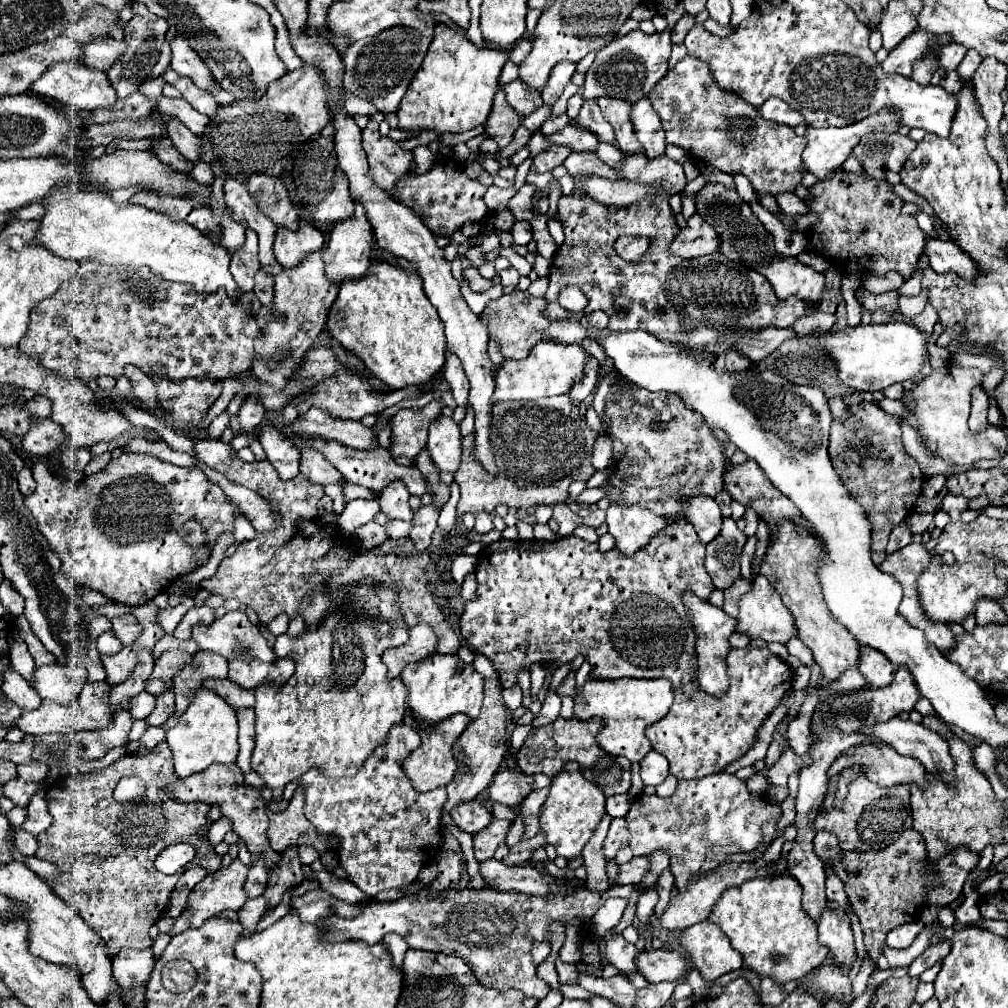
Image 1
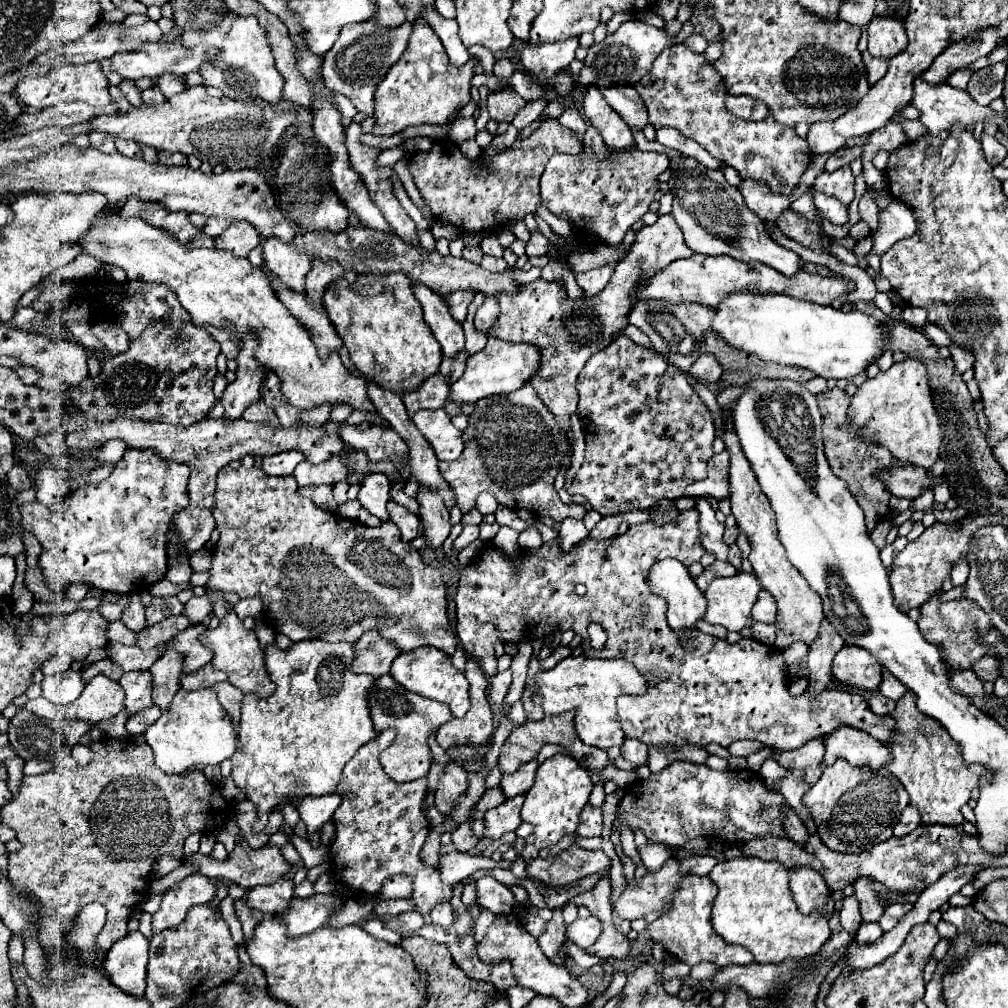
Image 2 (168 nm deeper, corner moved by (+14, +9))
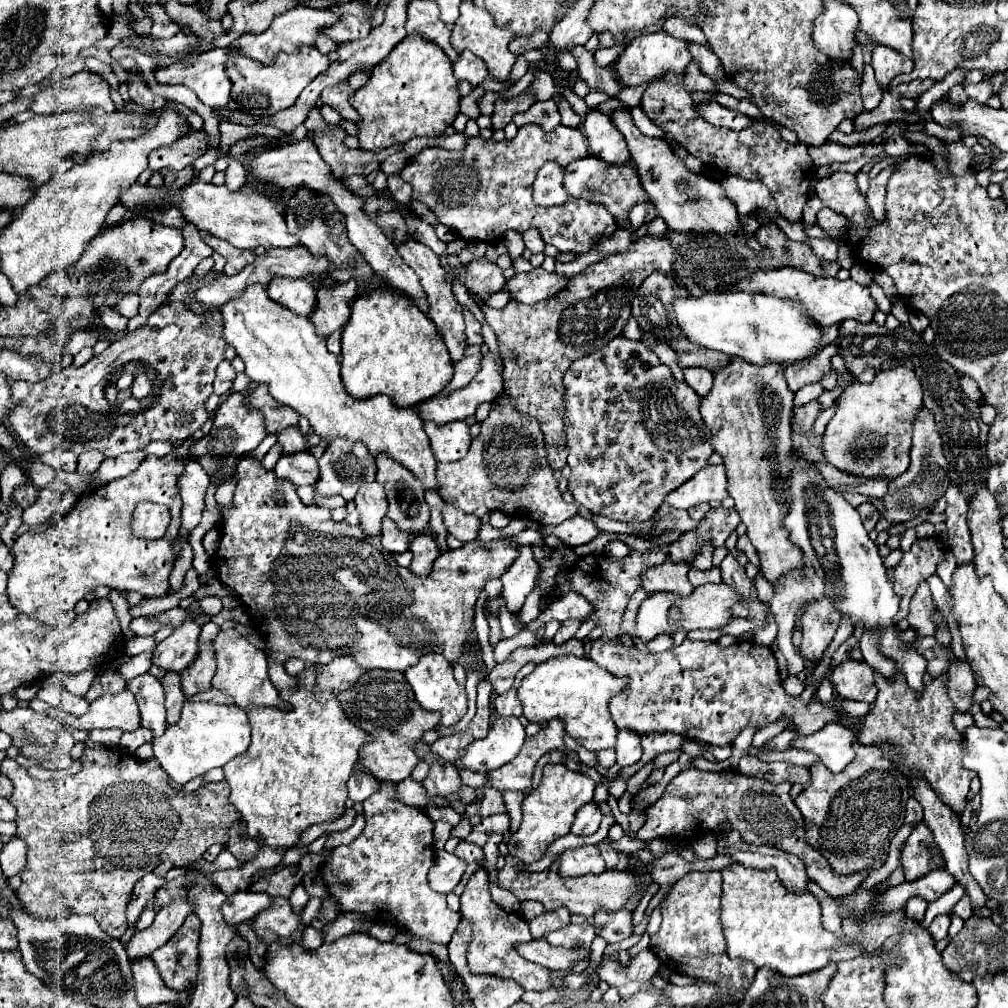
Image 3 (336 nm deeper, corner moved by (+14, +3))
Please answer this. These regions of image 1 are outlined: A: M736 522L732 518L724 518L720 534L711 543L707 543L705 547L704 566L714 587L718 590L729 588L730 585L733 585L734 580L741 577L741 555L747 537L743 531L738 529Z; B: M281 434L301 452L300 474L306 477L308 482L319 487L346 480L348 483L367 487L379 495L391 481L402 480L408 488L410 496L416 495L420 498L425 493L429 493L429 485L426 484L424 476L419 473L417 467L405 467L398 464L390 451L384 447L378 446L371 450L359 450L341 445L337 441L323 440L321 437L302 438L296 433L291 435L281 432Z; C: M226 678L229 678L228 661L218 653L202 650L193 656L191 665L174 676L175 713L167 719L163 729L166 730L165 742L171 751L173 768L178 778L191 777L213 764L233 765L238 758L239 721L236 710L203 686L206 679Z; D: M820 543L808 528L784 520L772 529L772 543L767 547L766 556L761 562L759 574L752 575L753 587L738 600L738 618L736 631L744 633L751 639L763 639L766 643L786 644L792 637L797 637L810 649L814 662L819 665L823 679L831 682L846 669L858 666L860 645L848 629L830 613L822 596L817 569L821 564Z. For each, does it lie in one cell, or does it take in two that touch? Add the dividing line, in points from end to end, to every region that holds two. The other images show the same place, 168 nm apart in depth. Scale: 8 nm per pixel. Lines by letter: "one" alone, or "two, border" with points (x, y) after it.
A: one
B: two, border (300, 451), (305, 447), (316, 449), (337, 470), (343, 479)
C: two, border (203, 686), (190, 697), (188, 704), (176, 718), (175, 723), (166, 730)
D: two, border (759, 574), (779, 594), (783, 604), (793, 618), (793, 625), (798, 635)

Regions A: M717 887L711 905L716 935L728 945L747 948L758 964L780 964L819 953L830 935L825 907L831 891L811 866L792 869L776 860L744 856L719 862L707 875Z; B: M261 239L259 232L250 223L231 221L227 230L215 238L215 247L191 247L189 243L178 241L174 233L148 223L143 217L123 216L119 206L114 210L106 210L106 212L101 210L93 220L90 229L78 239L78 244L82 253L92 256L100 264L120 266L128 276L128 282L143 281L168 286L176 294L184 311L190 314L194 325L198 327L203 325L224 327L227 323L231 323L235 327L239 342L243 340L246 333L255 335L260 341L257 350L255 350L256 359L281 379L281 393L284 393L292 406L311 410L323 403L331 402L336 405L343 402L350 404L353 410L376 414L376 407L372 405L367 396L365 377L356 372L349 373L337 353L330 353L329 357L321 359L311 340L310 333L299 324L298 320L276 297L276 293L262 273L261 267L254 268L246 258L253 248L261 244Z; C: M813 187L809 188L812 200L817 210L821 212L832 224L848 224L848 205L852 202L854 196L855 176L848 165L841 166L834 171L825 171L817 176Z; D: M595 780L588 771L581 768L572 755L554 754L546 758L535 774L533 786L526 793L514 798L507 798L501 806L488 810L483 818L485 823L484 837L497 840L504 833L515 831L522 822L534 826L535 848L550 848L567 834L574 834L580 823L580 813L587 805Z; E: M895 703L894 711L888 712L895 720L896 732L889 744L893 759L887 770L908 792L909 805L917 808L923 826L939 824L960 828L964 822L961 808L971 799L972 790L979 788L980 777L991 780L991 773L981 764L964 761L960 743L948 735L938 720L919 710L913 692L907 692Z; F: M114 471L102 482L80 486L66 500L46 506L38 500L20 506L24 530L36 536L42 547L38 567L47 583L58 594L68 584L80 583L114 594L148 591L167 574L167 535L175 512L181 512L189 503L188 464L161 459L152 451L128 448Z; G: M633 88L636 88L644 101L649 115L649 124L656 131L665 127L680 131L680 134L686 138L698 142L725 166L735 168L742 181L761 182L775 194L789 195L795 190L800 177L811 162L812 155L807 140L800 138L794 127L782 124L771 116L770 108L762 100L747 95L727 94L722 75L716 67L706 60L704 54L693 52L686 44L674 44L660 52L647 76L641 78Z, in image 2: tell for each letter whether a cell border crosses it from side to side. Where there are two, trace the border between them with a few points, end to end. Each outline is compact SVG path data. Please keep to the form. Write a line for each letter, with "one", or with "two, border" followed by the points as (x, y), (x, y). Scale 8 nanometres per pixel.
A: two, border (789, 869), (788, 884), (796, 907), (805, 914), (812, 910), (817, 910), (823, 914)
B: two, border (215, 248), (227, 249), (234, 255), (245, 258)
C: two, border (813, 187), (837, 198), (847, 206)
D: two, border (525, 793), (520, 809), (520, 818), (523, 821)
E: one
F: one
G: two, border (727, 94), (724, 97), (724, 104), (734, 115), (751, 120), (770, 116)

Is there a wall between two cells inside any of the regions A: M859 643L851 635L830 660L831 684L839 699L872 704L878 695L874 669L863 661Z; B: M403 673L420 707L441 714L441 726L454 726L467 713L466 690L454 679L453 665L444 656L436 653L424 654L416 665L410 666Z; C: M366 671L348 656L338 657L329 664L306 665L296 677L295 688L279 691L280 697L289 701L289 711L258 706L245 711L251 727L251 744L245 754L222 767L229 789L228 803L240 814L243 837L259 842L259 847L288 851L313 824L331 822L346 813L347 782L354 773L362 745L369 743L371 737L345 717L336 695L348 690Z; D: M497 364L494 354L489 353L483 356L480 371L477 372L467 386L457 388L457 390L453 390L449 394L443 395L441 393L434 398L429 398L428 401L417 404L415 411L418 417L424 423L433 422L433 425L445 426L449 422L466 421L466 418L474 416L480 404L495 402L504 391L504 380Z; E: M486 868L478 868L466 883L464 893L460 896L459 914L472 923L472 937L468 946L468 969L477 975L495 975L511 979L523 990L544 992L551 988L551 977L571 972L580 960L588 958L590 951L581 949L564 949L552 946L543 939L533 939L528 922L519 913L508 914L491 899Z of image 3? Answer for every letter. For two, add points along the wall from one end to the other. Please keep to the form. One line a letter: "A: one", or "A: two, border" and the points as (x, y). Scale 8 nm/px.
A: two, border (863, 661), (847, 659), (832, 669)
B: one
C: two, border (318, 665), (315, 683), (323, 690), (336, 694)
D: one
E: two, border (532, 939), (520, 943), (515, 949), (526, 959), (543, 965), (552, 974)

